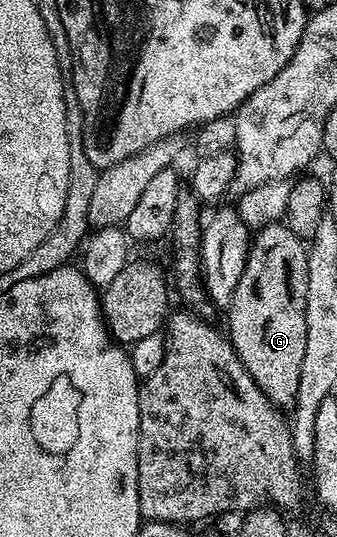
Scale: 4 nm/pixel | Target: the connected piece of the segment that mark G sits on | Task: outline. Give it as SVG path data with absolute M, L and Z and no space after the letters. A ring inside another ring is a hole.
M277 222L264 225L251 237L246 270L242 270L242 278L238 281L234 298L226 310L226 335L232 341L232 348L238 354L242 366L246 366L246 370L262 390L262 394L266 394L268 401L281 410L295 405L302 360L305 357L307 256L305 241L297 238L287 224Z

